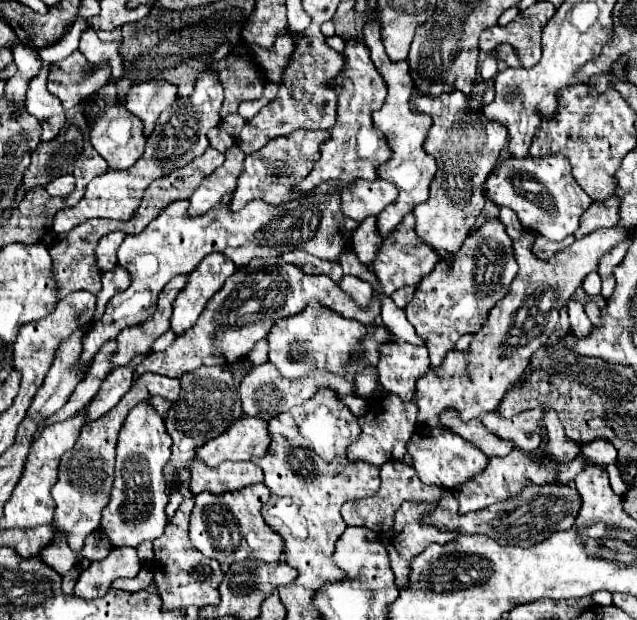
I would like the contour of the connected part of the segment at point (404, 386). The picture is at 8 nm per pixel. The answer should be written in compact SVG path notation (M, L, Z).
M390 341L378 347L380 361L380 385L398 395L402 401L412 401L416 393L416 381L428 373L428 349L420 345Z

